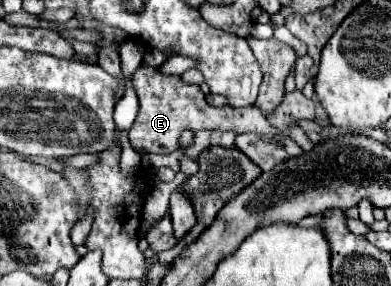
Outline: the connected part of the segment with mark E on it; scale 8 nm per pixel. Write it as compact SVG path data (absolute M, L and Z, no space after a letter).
M141 66L133 74L133 88L139 98L139 114L131 126L129 140L137 152L159 152L159 154L175 152L175 144L179 142L181 132L185 132L185 130L197 132L203 128L233 130L237 134L257 132L263 136L273 136L279 142L283 142L283 134L269 126L269 122L265 120L265 114L257 106L245 106L245 108L209 106L205 102L203 92L199 90L199 86L183 84L179 80L179 76L165 76L157 68Z

